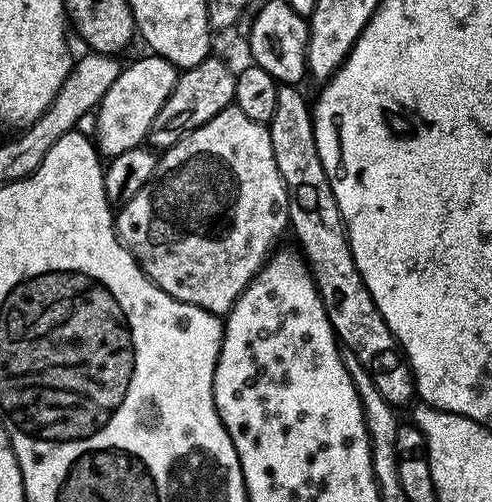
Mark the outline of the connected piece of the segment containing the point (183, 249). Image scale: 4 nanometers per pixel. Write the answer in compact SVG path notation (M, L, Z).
M235 106L219 110L211 122L203 122L203 126L160 153L152 178L133 198L120 205L115 227L121 243L133 253L159 290L179 302L199 306L212 316L228 316L243 290L278 247L277 239L289 228L287 190L279 166L275 166L268 127L247 118Z

